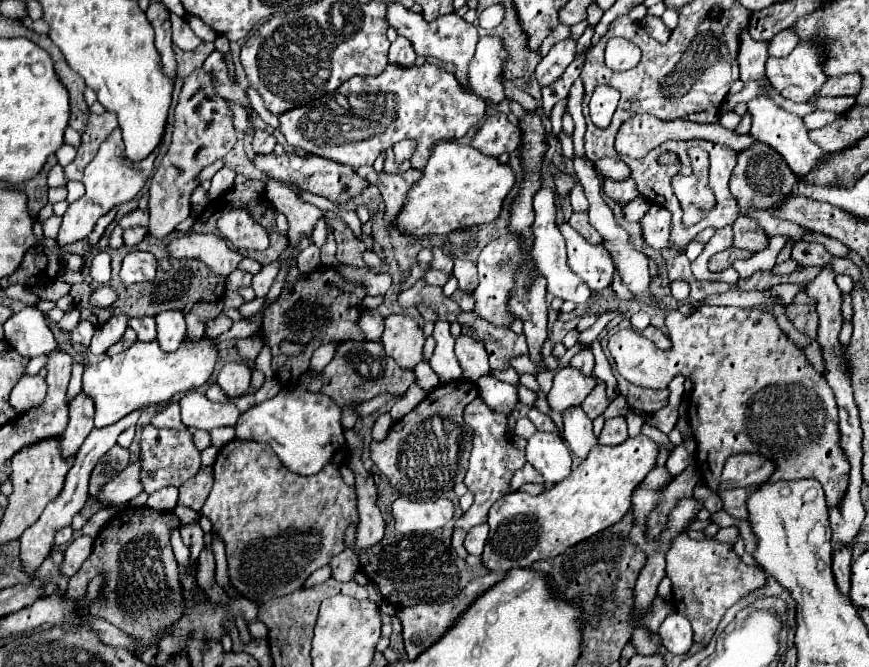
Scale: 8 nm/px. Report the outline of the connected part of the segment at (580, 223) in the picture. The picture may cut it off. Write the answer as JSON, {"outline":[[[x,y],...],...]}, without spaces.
{"outline":[[[573,212],[569,218],[569,224],[589,242],[589,244],[601,244],[601,234],[589,224],[587,212]]]}

